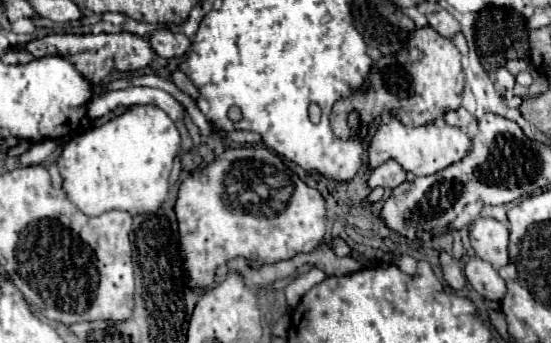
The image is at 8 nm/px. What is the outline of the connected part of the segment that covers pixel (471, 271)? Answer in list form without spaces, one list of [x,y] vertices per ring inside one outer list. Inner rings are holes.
[[[473,257],[467,261],[465,275],[467,275],[467,281],[471,283],[471,287],[485,299],[501,301],[507,293],[507,287],[505,287],[505,281],[501,279],[501,275],[487,261],[483,261],[479,257]]]

